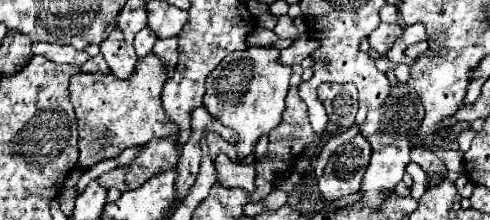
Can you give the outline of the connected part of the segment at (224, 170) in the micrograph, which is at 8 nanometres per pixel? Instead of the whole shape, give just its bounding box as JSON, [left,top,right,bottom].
[217,153,255,193]

